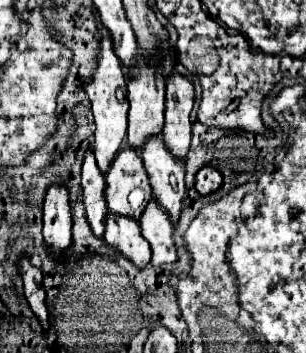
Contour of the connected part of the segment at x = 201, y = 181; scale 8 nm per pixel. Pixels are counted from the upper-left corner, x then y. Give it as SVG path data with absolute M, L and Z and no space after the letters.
M206 166L206 168L202 168L202 170L198 172L198 176L196 176L196 190L198 190L200 196L212 194L212 192L216 192L220 186L222 186L222 176L220 176L218 170Z

